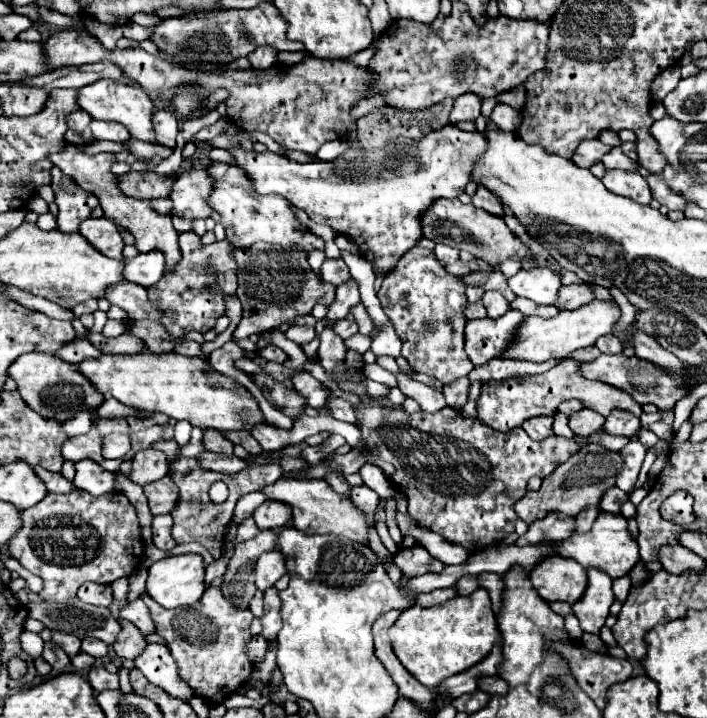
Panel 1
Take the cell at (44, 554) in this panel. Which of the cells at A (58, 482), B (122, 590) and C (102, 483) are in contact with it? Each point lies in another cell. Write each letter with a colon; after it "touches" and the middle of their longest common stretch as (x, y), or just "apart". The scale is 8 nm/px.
A: touches (60, 493)
B: touches (118, 578)
C: touches (91, 493)

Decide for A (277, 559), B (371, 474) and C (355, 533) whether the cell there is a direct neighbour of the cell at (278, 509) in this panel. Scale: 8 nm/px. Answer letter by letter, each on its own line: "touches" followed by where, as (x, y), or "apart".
A: apart
B: apart
C: touches (284, 504)

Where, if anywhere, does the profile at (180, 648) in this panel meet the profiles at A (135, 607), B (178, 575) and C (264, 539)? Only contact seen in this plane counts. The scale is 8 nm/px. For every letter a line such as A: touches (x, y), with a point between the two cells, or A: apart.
A: touches (149, 612)
B: touches (157, 602)
C: touches (231, 601)

